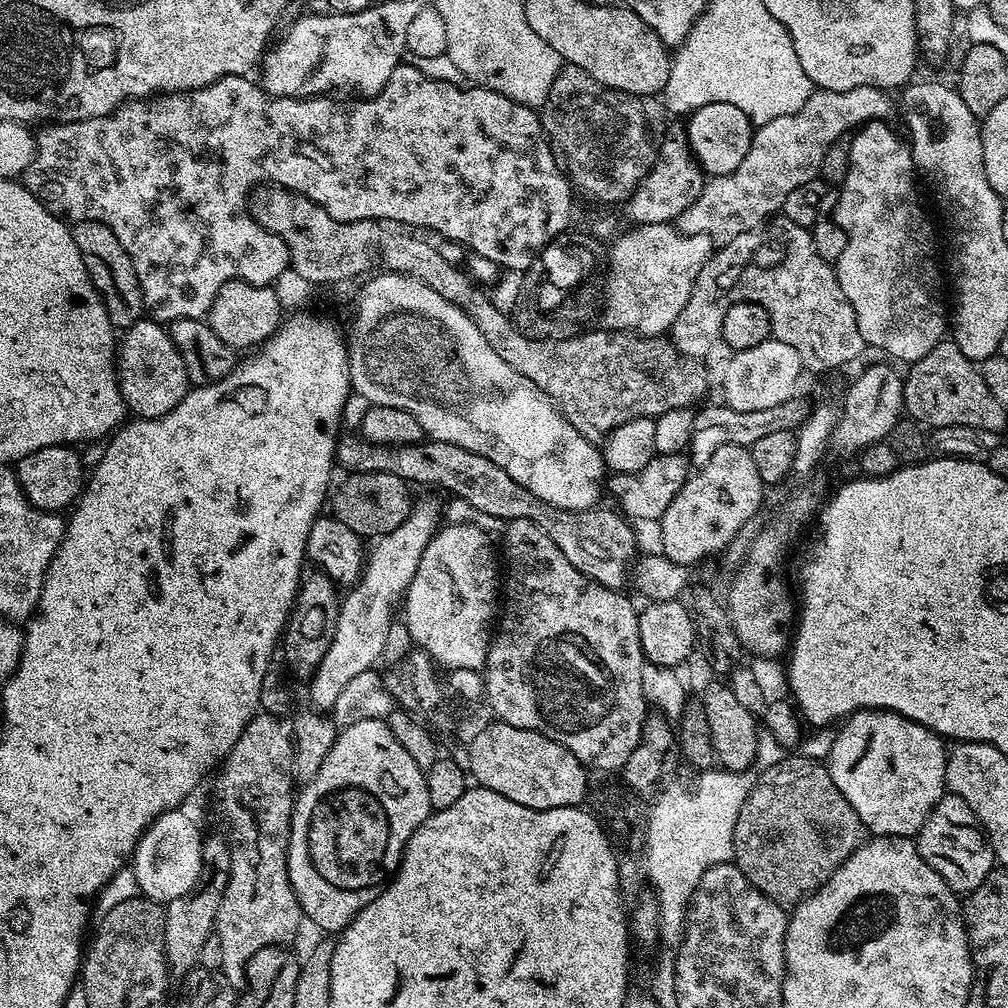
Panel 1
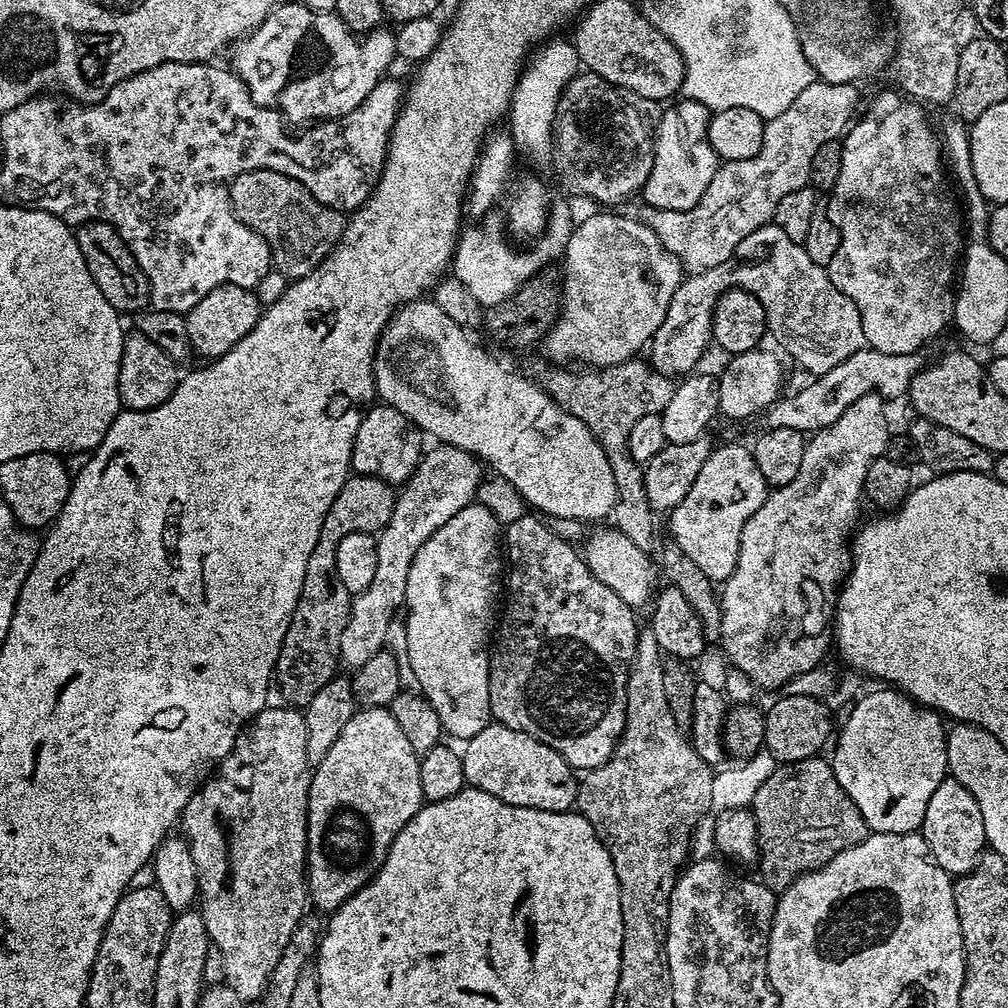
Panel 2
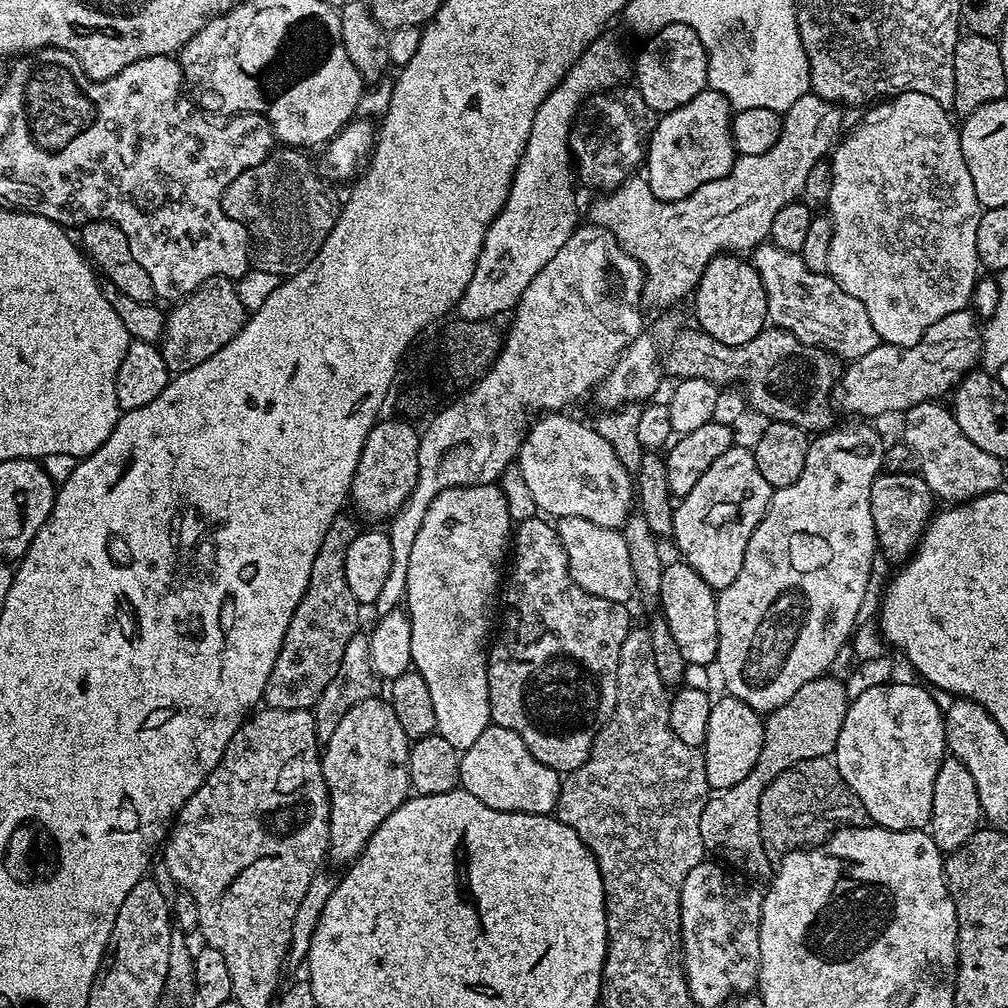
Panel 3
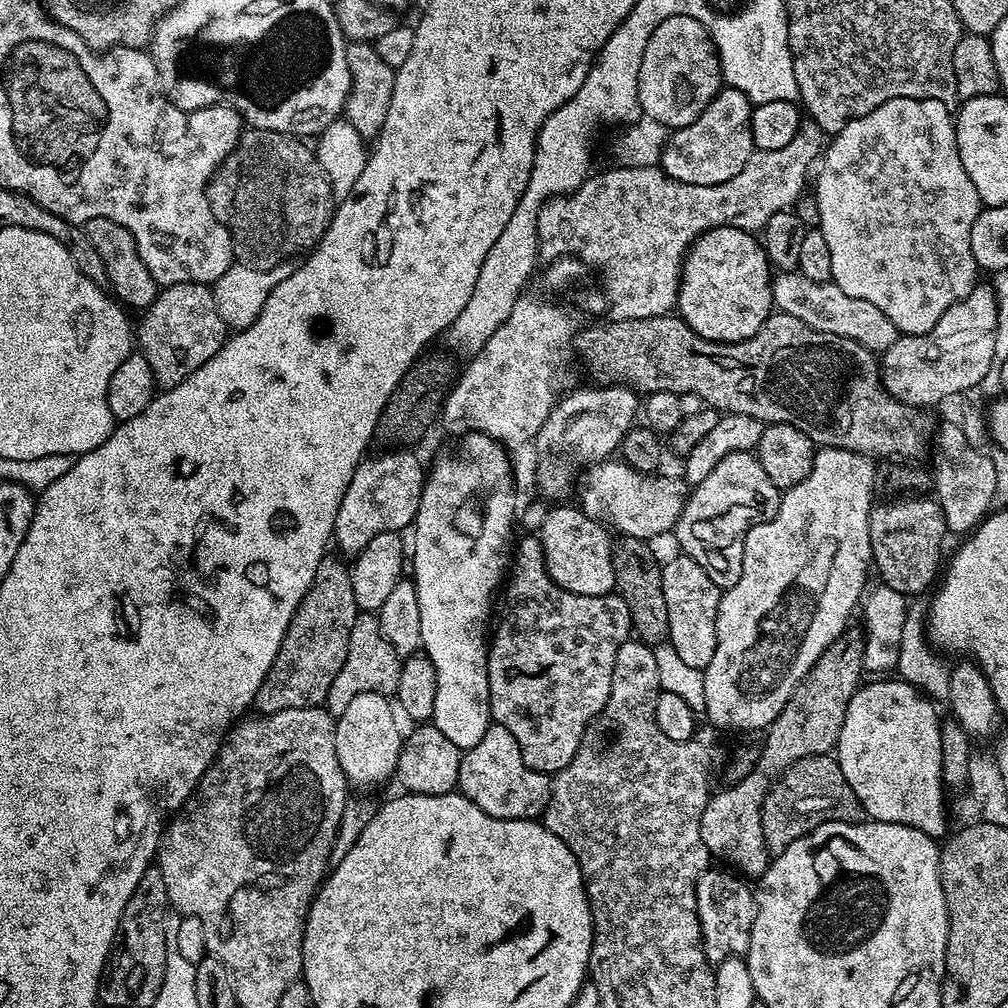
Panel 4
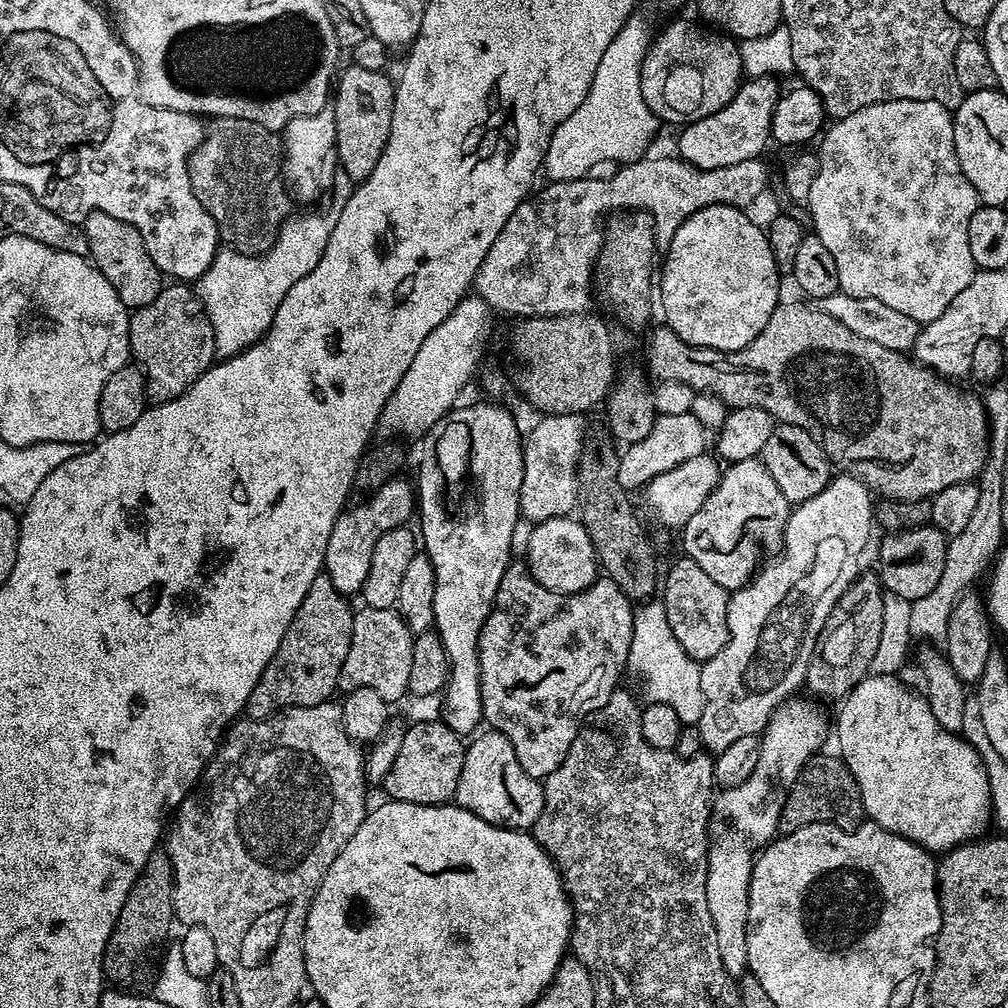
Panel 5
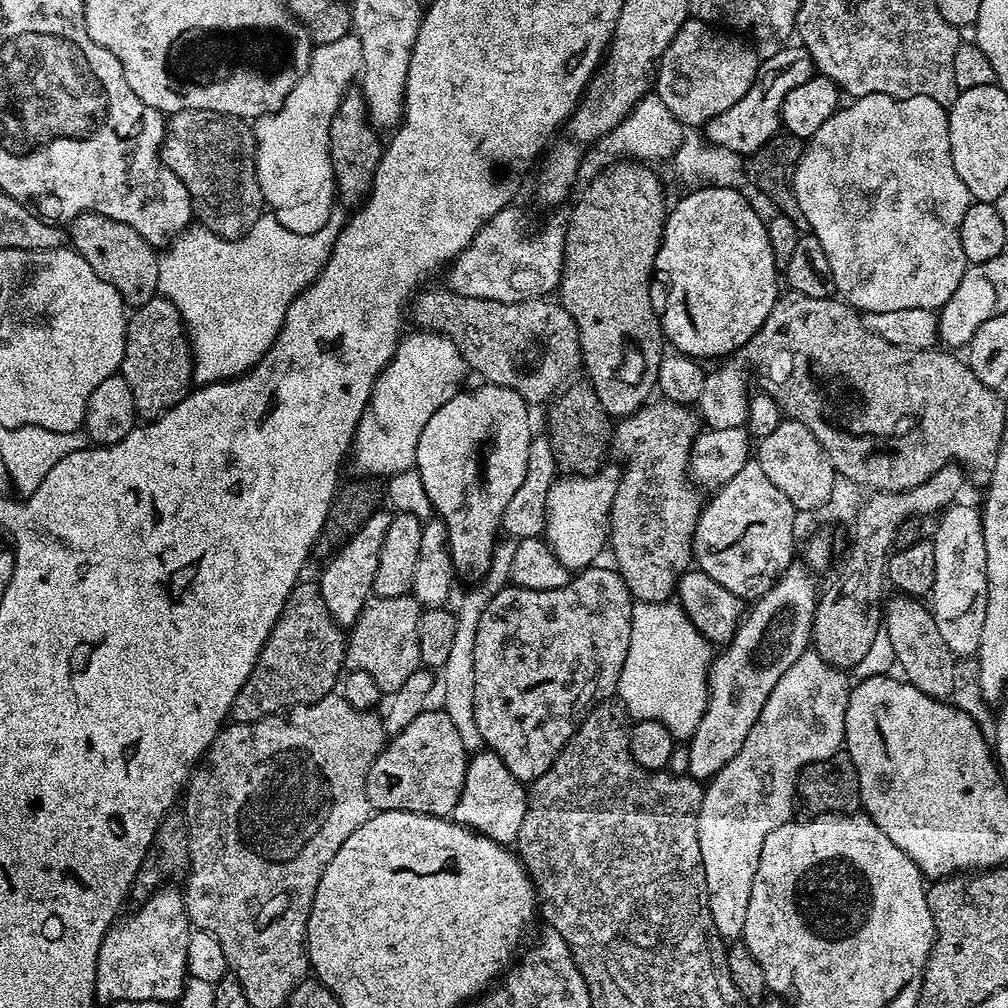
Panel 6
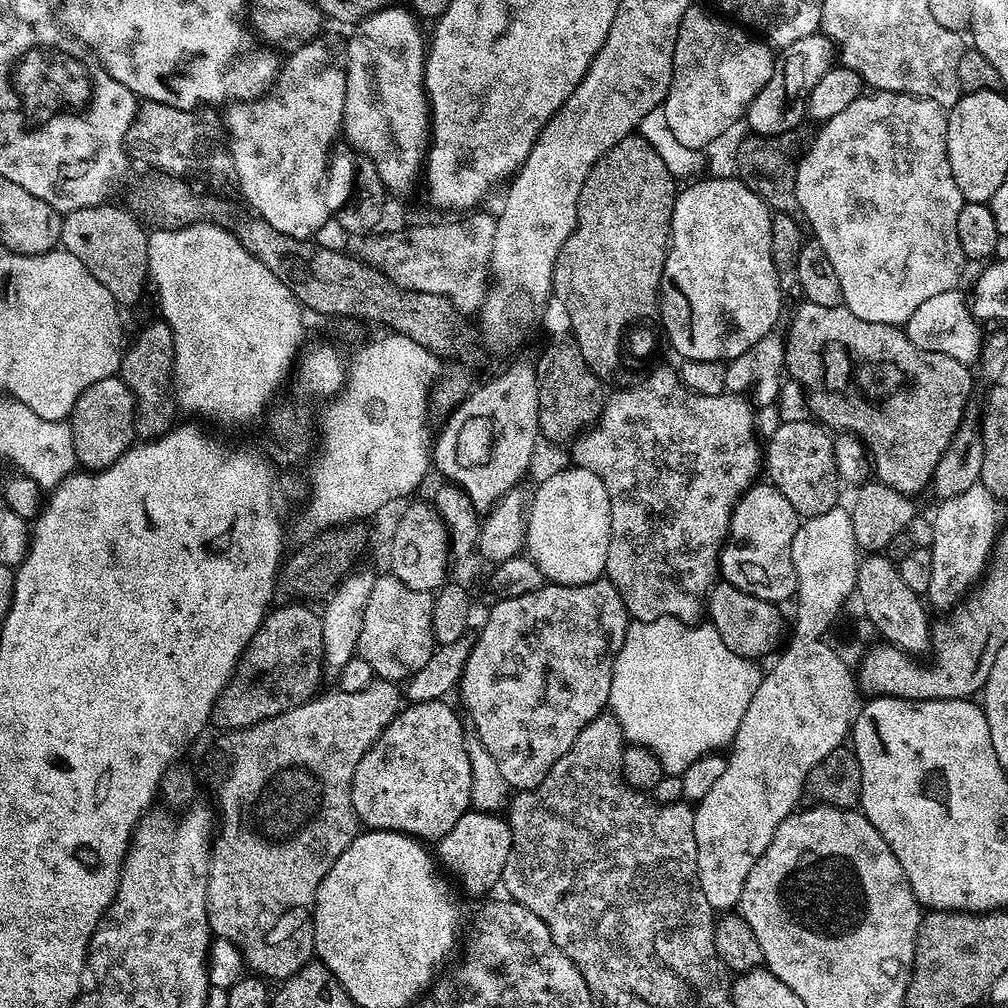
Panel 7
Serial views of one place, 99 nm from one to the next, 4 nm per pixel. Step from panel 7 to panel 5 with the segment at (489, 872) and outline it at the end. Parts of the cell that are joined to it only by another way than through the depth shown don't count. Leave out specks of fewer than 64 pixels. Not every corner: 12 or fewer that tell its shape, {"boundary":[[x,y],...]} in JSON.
{"boundary":[[502,733],[467,741],[454,800],[530,830],[544,785]]}

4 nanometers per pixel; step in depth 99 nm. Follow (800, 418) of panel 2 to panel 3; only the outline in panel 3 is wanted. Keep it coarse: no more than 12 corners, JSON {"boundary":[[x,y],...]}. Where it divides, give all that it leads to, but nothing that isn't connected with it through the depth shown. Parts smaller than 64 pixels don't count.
{"boundary":[[968,308],[914,346],[881,342],[832,389],[844,412],[940,400],[982,356]]}

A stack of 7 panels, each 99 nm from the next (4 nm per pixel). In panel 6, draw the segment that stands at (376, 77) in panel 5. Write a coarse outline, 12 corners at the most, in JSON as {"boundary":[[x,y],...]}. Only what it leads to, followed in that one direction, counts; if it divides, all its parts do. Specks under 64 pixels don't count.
{"boundary":[[345,92],[330,122],[338,200],[368,198],[382,140],[364,94]]}

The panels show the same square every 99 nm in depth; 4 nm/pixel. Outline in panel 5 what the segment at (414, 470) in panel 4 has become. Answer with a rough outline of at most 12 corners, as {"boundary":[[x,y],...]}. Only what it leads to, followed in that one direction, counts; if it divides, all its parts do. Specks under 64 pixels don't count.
{"boundary":[[388,480],[345,507],[330,530],[323,571],[359,593],[374,545],[405,527],[418,496]]}

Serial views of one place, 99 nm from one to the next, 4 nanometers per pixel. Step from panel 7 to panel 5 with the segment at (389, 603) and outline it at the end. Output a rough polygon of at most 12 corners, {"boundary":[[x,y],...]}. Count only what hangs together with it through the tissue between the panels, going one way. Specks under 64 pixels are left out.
{"boundary":[[361,607],[345,693],[409,695],[414,634],[395,608]]}

